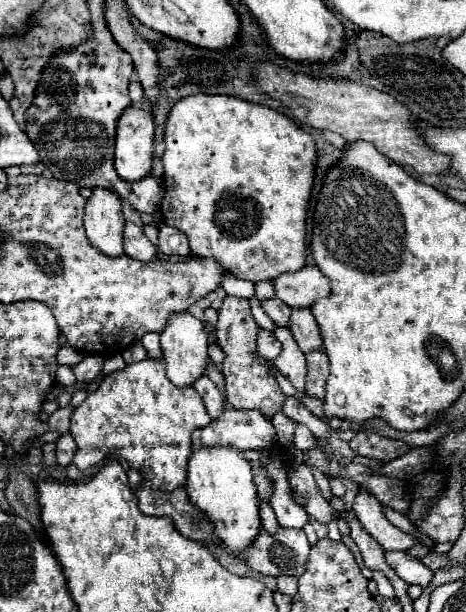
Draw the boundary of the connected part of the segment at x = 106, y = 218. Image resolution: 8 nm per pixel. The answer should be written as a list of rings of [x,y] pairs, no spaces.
[[[96,187],[86,201],[84,227],[90,243],[106,255],[122,255],[122,201],[114,191]]]

